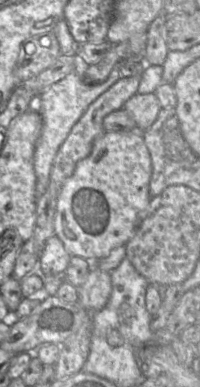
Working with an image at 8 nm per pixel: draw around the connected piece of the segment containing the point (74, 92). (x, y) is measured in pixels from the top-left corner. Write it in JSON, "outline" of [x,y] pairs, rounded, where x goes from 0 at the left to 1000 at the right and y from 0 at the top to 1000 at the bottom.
{"outline":[[[575,173],[540,202],[500,217],[430,217],[410,199],[405,178],[355,186],[325,202],[260,217],[225,230],[175,264],[175,282],[210,302],[210,333],[180,367],[170,393],[170,439],[180,450],[180,512],[195,514],[250,473],[250,442],[265,413],[360,328],[430,289],[445,271],[510,240],[535,235],[570,214],[605,202],[600,176]]]}

